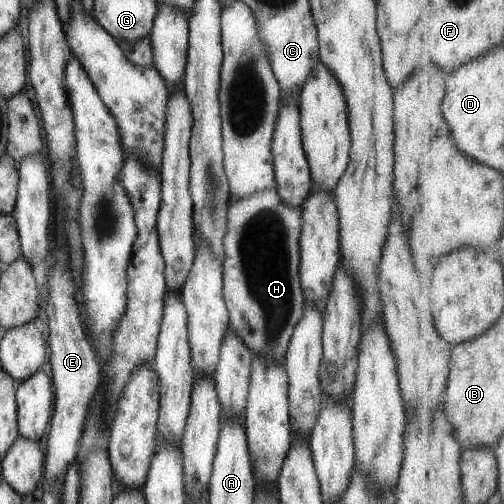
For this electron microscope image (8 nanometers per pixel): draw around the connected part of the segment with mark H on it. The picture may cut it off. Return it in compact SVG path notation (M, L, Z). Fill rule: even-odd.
M265 188L265 190L261 190L261 192L255 192L255 194L251 194L251 196L245 196L245 198L241 198L241 200L237 198L232 198L229 200L227 205L227 210L225 210L225 220L227 220L227 224L225 224L225 234L223 234L223 240L221 240L221 244L223 244L223 260L222 260L222 297L225 301L227 310L228 310L228 327L229 330L233 330L241 340L243 340L243 344L247 346L247 350L252 352L255 356L263 356L263 358L267 358L267 360L271 360L271 362L281 362L284 364L285 362L285 350L287 350L287 343L293 334L293 328L295 328L295 324L299 322L299 318L301 318L301 314L303 314L303 305L304 298L303 293L301 292L301 285L299 280L299 247L298 247L298 238L300 235L300 210L295 210L295 208L289 208L279 196L277 196L276 188Z

